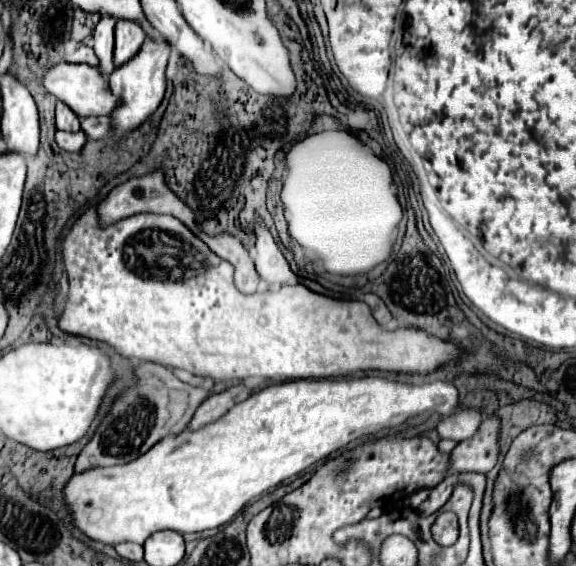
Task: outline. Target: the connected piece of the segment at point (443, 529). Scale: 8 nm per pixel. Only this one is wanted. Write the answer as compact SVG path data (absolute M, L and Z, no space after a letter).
M441 512L431 528L432 537L441 544L455 544L459 538L459 522L453 512Z

